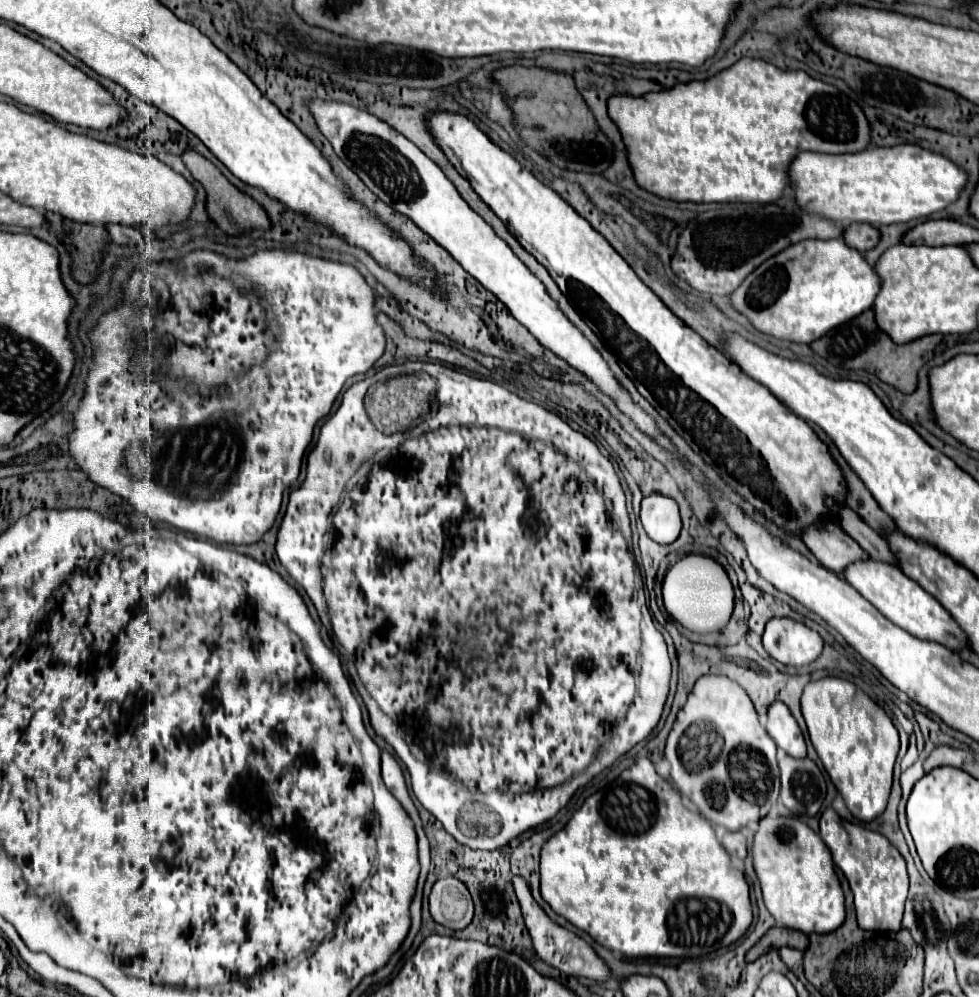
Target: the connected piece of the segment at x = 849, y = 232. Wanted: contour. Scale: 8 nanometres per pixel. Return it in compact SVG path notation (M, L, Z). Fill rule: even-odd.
M850 223L846 225L842 237L848 247L866 253L868 249L874 249L876 243L880 241L880 231L868 223Z

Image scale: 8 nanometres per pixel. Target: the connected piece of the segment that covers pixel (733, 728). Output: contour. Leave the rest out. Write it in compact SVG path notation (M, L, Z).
M704 675L696 681L686 705L678 711L678 717L666 741L664 755L672 765L670 775L674 787L682 795L686 795L708 821L730 831L740 831L750 821L760 821L778 799L780 771L776 763L776 743L760 725L758 713L746 691L728 677Z

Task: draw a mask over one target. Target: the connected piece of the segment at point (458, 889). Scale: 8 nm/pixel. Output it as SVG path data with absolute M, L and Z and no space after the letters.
M456 877L438 879L430 893L430 915L436 923L458 931L470 925L474 915L472 897Z

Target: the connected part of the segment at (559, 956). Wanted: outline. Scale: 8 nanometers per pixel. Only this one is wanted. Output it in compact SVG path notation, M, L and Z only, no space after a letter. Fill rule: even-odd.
M514 877L514 891L518 895L518 901L520 901L520 907L522 907L522 913L524 913L526 927L528 927L528 931L532 935L534 949L536 949L538 957L544 963L560 969L566 975L574 975L574 977L588 977L588 979L594 979L594 981L606 981L610 977L608 965L596 955L596 951L584 939L580 939L576 933L560 927L558 923L554 923L542 911L542 907L534 901L534 897L532 897L532 893L528 889L528 883L522 877Z

